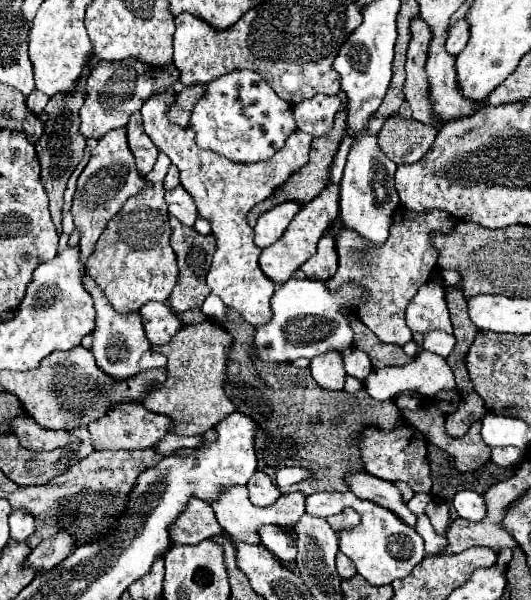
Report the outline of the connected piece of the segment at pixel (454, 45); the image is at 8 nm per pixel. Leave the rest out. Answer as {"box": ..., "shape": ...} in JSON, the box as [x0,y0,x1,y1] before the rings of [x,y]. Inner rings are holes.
{"box":[446,19,468,57],"shape":[[[460,19],[448,33],[448,39],[446,39],[446,51],[456,57],[460,55],[460,51],[466,47],[466,41],[468,41],[468,23],[464,19]]]}

